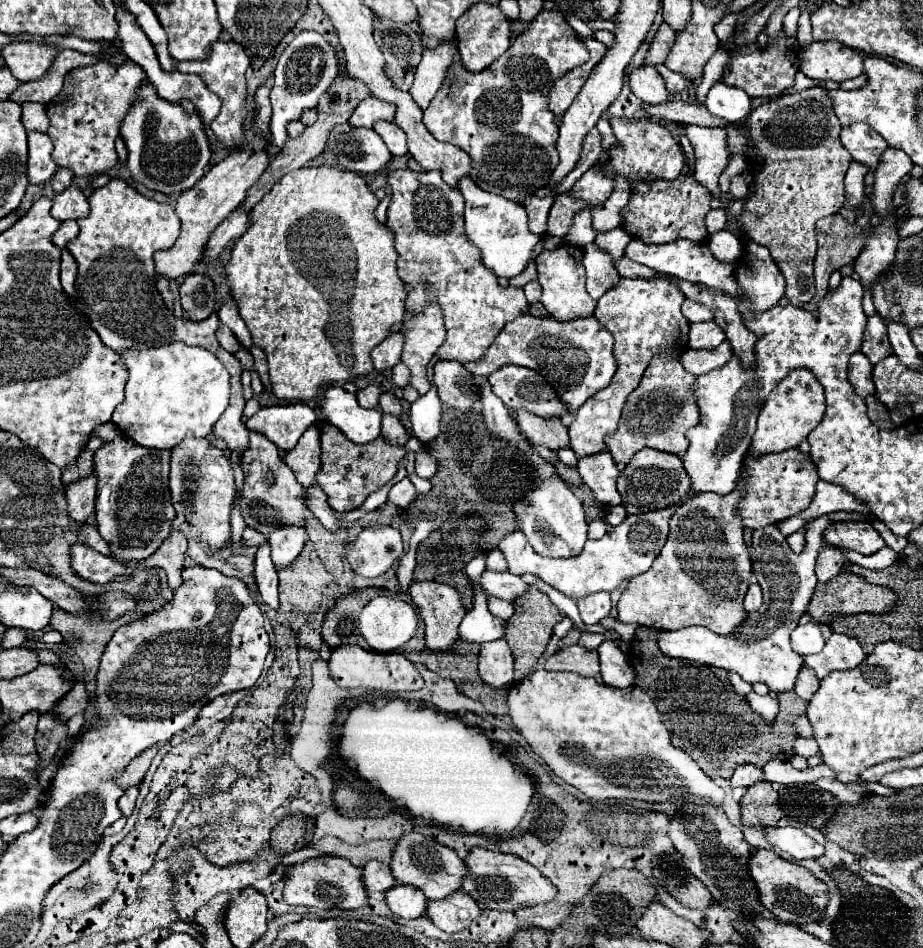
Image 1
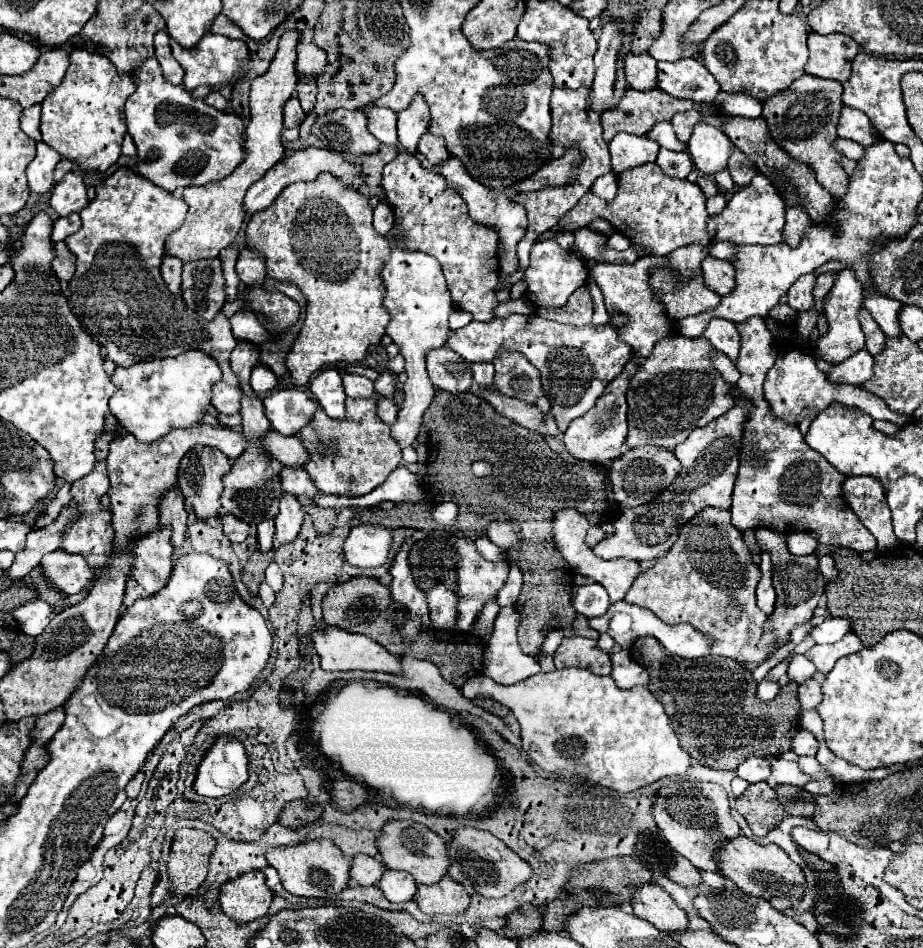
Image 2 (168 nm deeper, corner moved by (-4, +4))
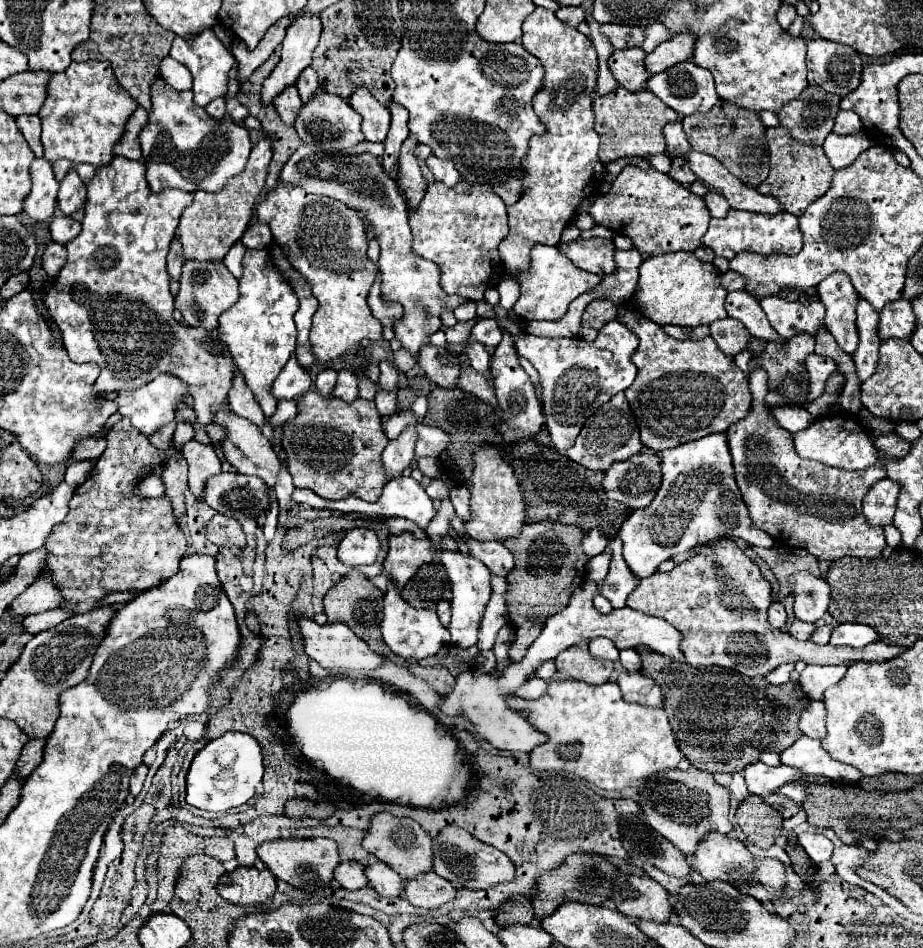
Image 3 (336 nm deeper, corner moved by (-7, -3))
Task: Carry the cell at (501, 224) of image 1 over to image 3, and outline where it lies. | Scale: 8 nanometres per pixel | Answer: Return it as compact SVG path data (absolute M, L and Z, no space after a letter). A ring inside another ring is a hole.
M429 155L425 159L425 163L427 163L429 171L435 175L435 179L441 181L441 183L445 183L447 187L453 187L459 181L459 173L455 171L453 161L445 161L445 159L437 159L437 157Z

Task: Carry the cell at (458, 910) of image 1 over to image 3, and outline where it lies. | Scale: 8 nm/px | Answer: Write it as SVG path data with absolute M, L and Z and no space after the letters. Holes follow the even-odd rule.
M433 871L419 873L415 879L403 881L403 897L411 905L423 907L429 911L451 901L455 897L455 893L457 893L457 889Z

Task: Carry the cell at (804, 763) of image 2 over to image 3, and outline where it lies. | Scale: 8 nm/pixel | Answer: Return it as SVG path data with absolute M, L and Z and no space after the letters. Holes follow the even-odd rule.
M761 761L747 765L747 769L743 769L743 775L745 775L745 783L747 783L749 793L755 793L759 797L767 797L775 789L783 787L785 783L791 783L797 777L803 777L803 773L799 773L799 769L791 769L787 765L769 767Z

